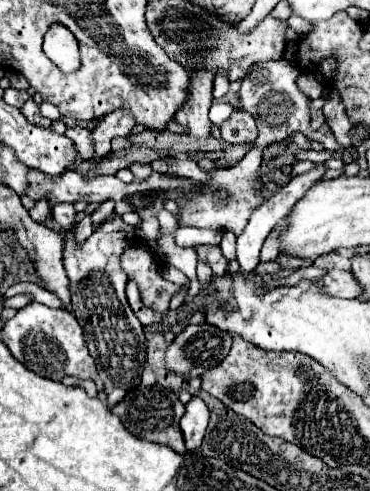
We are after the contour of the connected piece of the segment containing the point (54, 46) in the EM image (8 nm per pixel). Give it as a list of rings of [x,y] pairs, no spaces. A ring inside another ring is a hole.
[[[51,23],[45,33],[43,43],[45,55],[59,65],[63,73],[73,73],[81,67],[81,55],[79,55],[79,43],[75,35],[63,27],[61,23]]]

